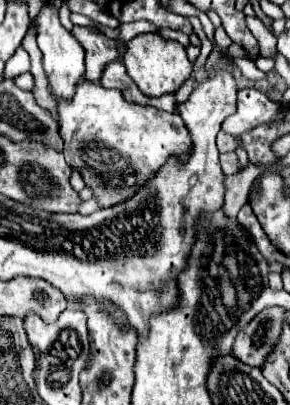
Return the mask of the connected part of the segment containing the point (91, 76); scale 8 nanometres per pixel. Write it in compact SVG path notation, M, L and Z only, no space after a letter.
M74 26L72 34L86 52L84 78L88 82L100 82L104 68L118 58L118 44L114 40L110 40L108 36L100 34L96 28Z

